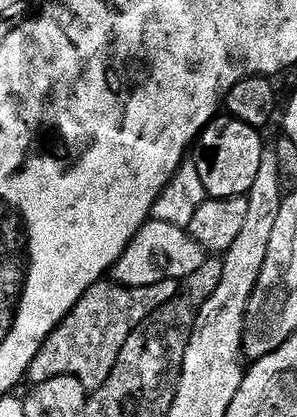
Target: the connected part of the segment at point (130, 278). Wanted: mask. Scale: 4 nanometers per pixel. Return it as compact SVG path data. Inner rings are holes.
M149 219L116 263L115 279L124 286L144 288L163 280L179 281L194 275L209 260L210 252L207 252L208 248L191 231L188 233L188 230L187 227L174 224L171 220Z

